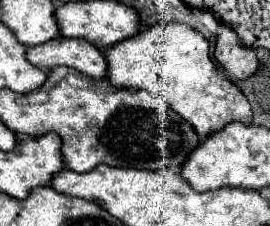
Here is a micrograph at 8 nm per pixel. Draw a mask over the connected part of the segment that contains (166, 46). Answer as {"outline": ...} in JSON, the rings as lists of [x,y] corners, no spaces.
{"outline":[[[168,23],[142,29],[138,35],[110,47],[106,61],[112,85],[160,93],[178,115],[192,123],[200,139],[220,131],[230,121],[252,123],[248,99],[222,71],[216,69],[208,53],[208,39],[188,25]]]}

